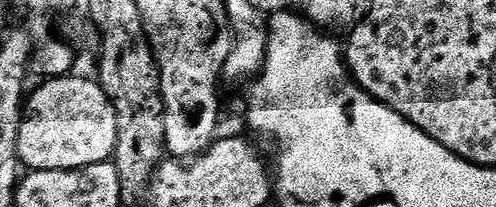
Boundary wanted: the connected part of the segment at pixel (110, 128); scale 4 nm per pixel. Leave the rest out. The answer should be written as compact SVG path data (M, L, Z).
M77 76L54 77L28 94L17 140L17 155L26 170L82 169L112 158L117 146L115 107L101 84Z

